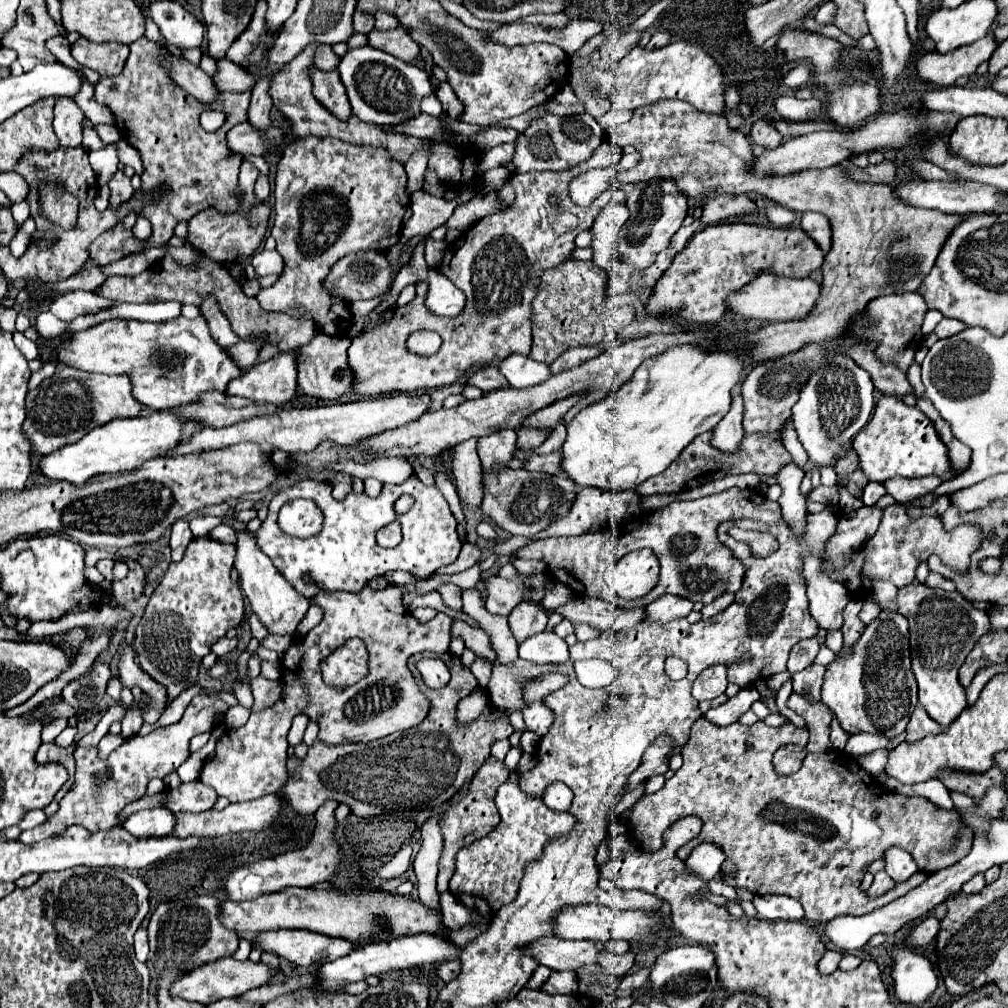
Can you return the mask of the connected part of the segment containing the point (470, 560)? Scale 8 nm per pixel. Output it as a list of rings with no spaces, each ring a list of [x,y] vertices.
[[[467,541],[467,543],[463,545],[463,549],[461,549],[461,553],[459,553],[457,561],[455,561],[455,563],[451,563],[451,565],[447,565],[447,567],[441,567],[437,573],[441,573],[441,575],[461,573],[461,571],[465,571],[465,569],[473,567],[479,559],[481,559],[481,549],[479,549],[475,543],[469,543],[469,541]]]

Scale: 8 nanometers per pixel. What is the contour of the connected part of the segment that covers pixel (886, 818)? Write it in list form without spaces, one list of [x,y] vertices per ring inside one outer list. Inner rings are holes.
[[[699,717],[691,725],[689,741],[681,751],[683,765],[675,771],[671,779],[659,789],[655,795],[643,795],[633,807],[633,821],[629,819],[633,841],[643,851],[657,851],[663,841],[663,831],[677,821],[679,817],[699,815],[703,819],[703,831],[699,837],[689,841],[687,845],[677,849],[677,857],[685,859],[699,843],[717,845],[727,859],[735,865],[733,875],[723,875],[723,881],[735,889],[747,889],[753,895],[779,893],[797,899],[809,921],[829,921],[837,915],[863,915],[883,905],[907,895],[911,889],[921,885],[929,875],[943,867],[961,861],[963,855],[971,851],[973,835],[963,825],[957,811],[945,811],[925,797],[903,797],[897,793],[885,793],[883,787],[863,771],[857,761],[845,751],[827,751],[827,753],[807,753],[803,759],[803,767],[795,775],[777,775],[771,765],[771,757],[777,747],[793,743],[807,745],[809,733],[805,729],[795,727],[793,723],[783,725],[781,729],[767,727],[763,721],[747,727],[741,723],[733,723],[729,727],[711,725],[705,717]],[[891,847],[901,847],[911,853],[919,869],[907,883],[895,885],[891,891],[875,898],[867,899],[867,895],[859,889],[859,883],[865,875],[869,863],[883,859],[885,851]]]

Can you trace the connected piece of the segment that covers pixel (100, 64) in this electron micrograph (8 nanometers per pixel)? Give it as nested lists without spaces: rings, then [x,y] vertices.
[[[79,37],[71,45],[71,55],[81,67],[95,69],[99,75],[121,73],[129,47],[123,43],[91,43],[87,37]]]

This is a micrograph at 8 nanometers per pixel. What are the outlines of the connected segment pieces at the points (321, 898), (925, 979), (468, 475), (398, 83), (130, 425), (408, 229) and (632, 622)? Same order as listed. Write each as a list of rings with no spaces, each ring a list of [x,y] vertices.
[[[291,887],[271,895],[257,897],[253,901],[235,903],[227,901],[221,905],[221,923],[233,931],[279,931],[279,929],[307,929],[331,937],[345,937],[353,943],[397,937],[397,935],[415,935],[415,933],[445,933],[443,913],[431,909],[419,899],[393,895],[385,891],[377,893],[335,893],[335,889],[303,889]]]
[[[903,945],[893,949],[893,959],[895,997],[911,1005],[921,1005],[927,997],[933,995],[937,987],[937,975],[933,973],[931,963],[923,955],[913,953]]]
[[[477,439],[459,443],[455,447],[455,459],[453,459],[453,475],[459,485],[461,499],[465,499],[463,505],[477,507],[483,499],[483,473],[481,473],[481,461],[477,457]]]
[[[369,45],[347,51],[337,69],[347,89],[353,115],[365,123],[377,123],[381,127],[395,127],[401,121],[421,115],[421,101],[435,93],[435,87],[423,69],[407,65]]]
[[[155,411],[147,417],[115,419],[107,425],[101,425],[99,429],[93,429],[81,441],[65,445],[55,453],[45,455],[41,461],[41,471],[49,479],[65,479],[73,485],[81,485],[97,473],[133,471],[149,459],[167,455],[171,449],[175,449],[175,445],[179,445],[179,441],[193,437],[199,429],[203,429],[203,423],[183,421],[181,417],[175,417],[175,413],[171,411]]]
[[[475,185],[471,187],[463,187],[461,189],[461,195],[453,201],[445,201],[441,197],[435,197],[427,191],[417,191],[411,195],[411,219],[403,225],[403,231],[401,231],[401,237],[421,237],[423,243],[427,241],[429,233],[435,229],[435,227],[441,227],[453,213],[453,209],[465,201],[469,201],[471,197],[475,195]]]
[[[577,597],[571,603],[557,609],[567,621],[575,623],[587,623],[599,631],[621,631],[631,629],[645,621],[645,607],[635,609],[617,609],[605,599],[593,599],[593,597]]]

